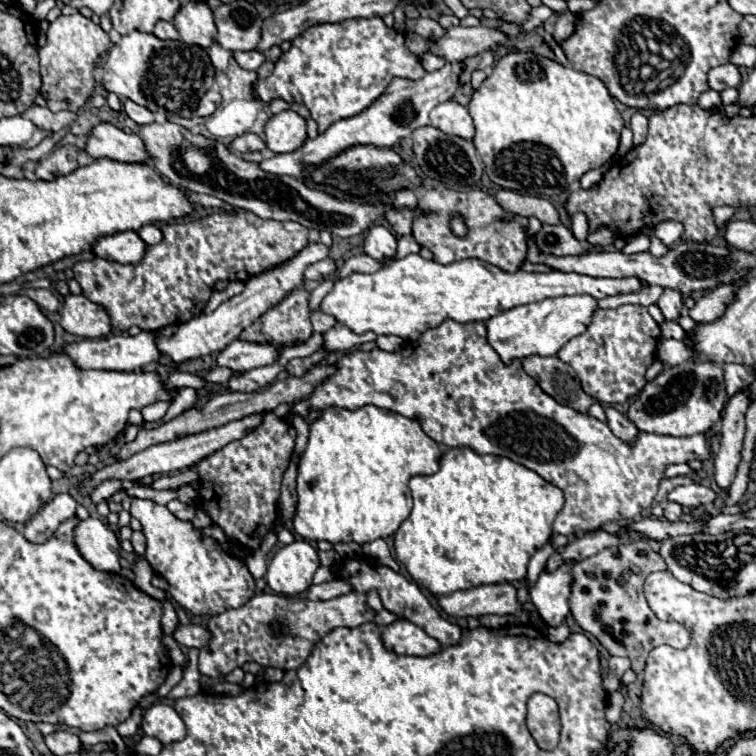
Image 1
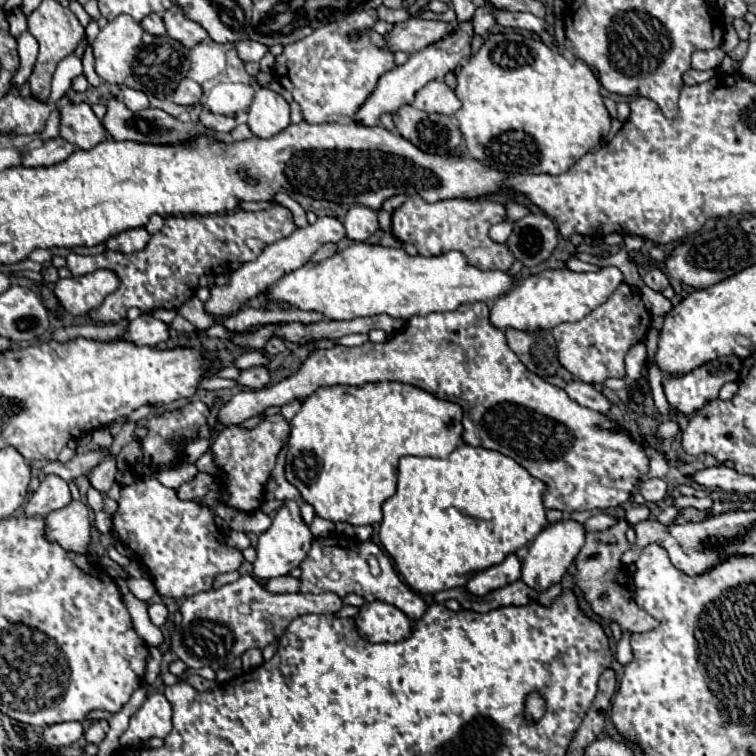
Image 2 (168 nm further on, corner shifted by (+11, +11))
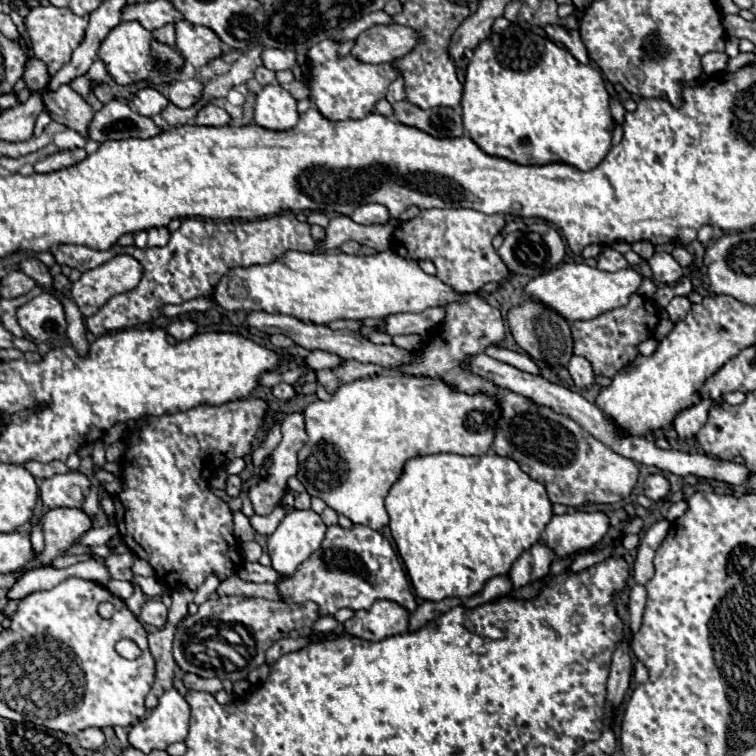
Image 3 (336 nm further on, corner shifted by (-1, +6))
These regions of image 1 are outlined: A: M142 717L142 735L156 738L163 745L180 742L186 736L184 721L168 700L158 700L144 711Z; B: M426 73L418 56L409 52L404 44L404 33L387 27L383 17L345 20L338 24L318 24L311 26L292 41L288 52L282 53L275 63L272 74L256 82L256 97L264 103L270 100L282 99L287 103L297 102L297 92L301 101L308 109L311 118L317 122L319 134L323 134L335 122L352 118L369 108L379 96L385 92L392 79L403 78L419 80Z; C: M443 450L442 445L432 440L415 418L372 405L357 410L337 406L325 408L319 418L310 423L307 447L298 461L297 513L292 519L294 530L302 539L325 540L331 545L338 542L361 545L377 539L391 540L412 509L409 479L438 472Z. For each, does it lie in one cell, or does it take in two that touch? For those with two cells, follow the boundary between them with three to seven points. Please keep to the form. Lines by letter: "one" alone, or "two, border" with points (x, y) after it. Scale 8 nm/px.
A: one
B: one
C: one

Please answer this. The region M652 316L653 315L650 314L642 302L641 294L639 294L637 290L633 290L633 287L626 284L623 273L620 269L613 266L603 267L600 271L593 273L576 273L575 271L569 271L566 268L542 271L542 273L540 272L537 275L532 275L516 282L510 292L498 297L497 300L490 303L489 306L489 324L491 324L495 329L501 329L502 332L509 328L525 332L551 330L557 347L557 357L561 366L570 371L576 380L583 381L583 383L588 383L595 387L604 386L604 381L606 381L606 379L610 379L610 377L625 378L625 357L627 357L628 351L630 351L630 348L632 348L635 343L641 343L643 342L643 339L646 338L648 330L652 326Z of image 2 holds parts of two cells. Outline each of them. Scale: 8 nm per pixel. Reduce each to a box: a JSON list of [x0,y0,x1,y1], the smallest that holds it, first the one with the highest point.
[[489,266,625,332],[551,282,652,386]]

